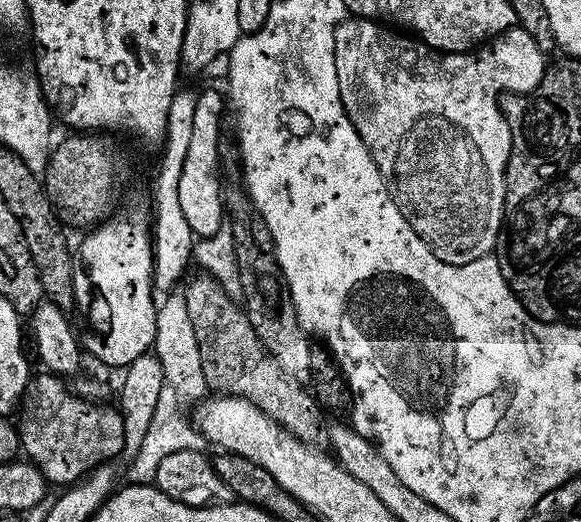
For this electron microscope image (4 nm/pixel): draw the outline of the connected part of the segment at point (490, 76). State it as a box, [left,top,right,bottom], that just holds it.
[335,18,545,264]

